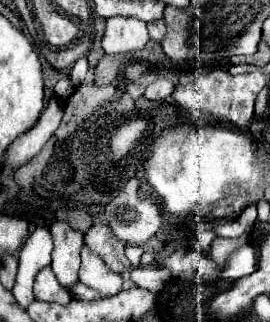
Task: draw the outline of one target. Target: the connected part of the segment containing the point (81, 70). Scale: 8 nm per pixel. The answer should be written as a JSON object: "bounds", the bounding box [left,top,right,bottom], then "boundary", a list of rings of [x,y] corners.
{"bounds":[70,56,88,86],"boundary":[[[82,56],[82,58],[76,60],[76,64],[72,68],[72,74],[70,74],[72,76],[72,84],[80,86],[86,80],[86,74],[88,74],[88,60],[86,60],[86,56]]]}

